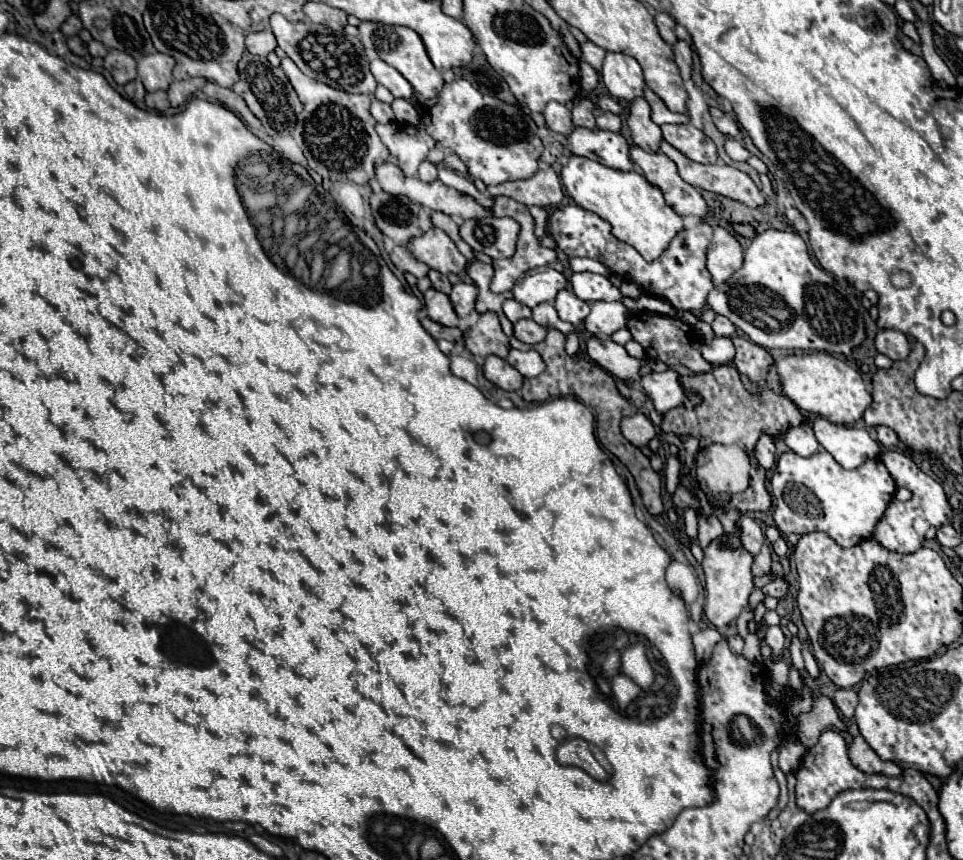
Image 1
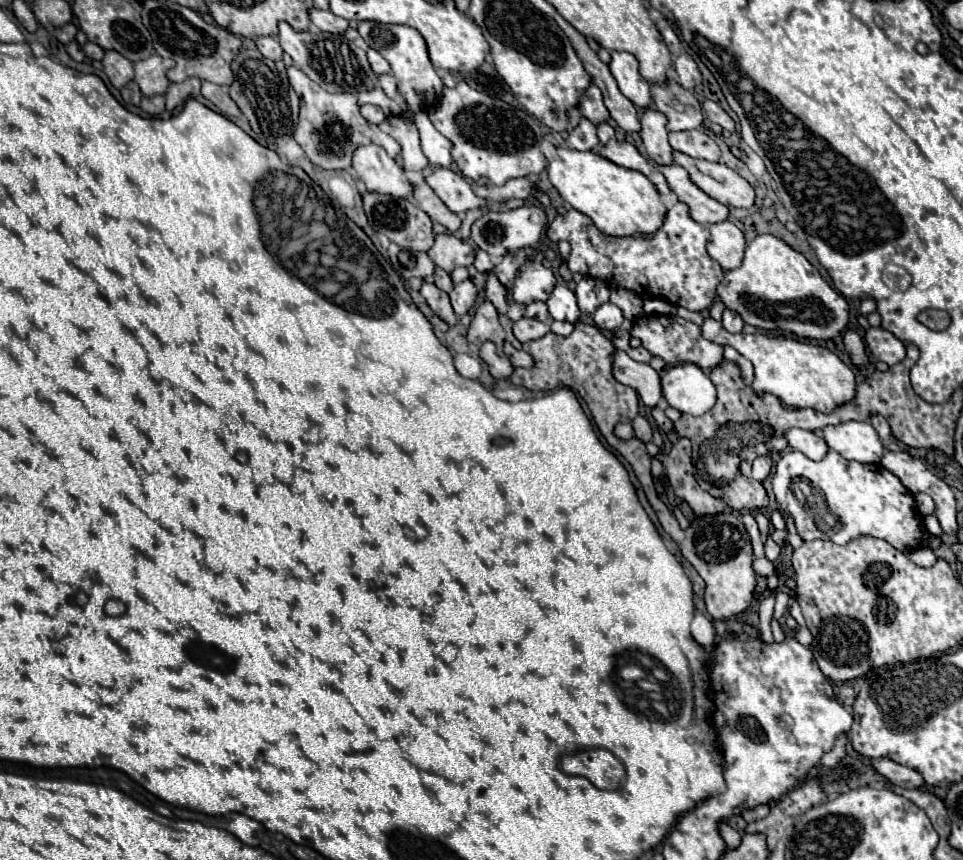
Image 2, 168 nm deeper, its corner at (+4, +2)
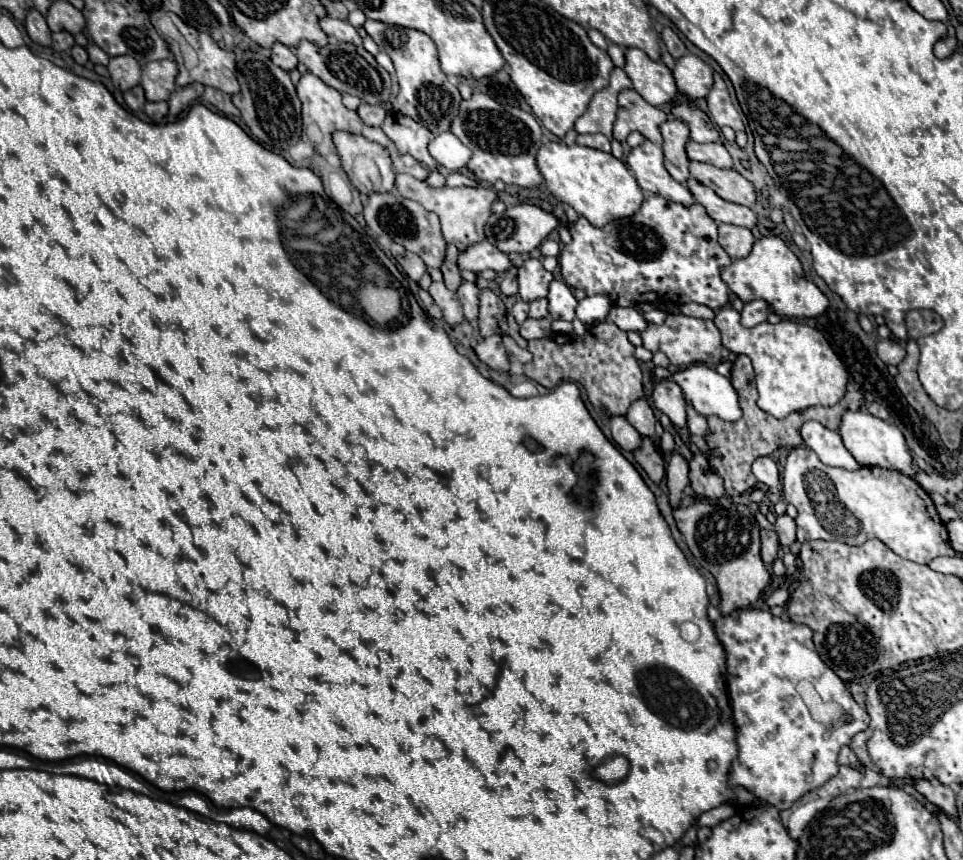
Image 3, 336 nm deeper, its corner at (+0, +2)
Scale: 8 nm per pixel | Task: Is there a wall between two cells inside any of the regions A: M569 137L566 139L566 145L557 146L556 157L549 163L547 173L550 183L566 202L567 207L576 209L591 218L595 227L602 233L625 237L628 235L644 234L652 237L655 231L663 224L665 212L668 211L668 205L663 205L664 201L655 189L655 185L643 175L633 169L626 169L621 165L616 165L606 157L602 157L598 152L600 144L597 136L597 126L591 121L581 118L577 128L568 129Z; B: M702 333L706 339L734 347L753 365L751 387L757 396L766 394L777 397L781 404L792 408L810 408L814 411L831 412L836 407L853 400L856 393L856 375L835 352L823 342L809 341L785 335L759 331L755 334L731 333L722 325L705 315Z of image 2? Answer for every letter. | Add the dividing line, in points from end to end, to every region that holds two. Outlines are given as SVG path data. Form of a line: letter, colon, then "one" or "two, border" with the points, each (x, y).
A: two, border (564, 145), (582, 151), (597, 150)
B: one

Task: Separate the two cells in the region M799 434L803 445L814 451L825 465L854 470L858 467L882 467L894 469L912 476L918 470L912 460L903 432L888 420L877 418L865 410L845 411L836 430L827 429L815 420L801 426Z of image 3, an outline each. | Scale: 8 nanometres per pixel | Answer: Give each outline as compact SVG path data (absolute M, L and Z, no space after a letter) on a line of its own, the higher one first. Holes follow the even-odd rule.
M848 410L841 416L837 430L847 451L862 467L894 469L909 476L918 470L916 463L912 460L903 432L888 420L877 418L865 410L855 412Z
M811 420L803 423L799 434L803 445L814 451L823 464L848 470L860 467L843 445L837 429L827 429L821 423Z

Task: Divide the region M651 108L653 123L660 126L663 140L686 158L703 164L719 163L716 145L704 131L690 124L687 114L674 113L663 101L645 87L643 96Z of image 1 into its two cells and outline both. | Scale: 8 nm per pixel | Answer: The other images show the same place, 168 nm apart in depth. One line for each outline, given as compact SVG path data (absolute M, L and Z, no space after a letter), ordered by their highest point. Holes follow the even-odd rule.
M647 86L644 88L642 97L645 98L645 101L647 101L651 108L650 116L653 123L662 126L666 124L687 123L690 121L687 114L671 112L667 105Z
M687 123L660 126L663 140L686 158L703 164L719 163L716 145L704 131Z

